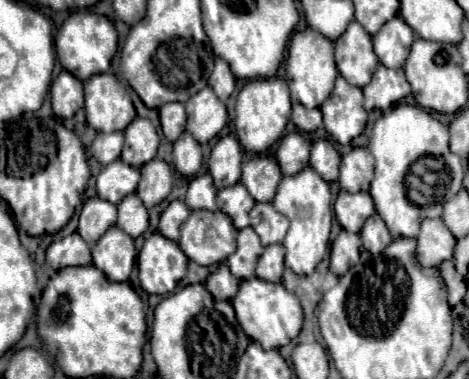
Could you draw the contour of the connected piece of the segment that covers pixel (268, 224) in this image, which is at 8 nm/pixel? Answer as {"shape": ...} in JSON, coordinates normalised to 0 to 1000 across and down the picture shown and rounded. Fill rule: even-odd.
{"shape":[[[546,538],[537,565],[554,570],[554,586],[542,596],[546,617],[554,623],[554,639],[563,649],[601,644],[601,633],[610,623],[610,607],[618,596],[614,575],[601,570],[580,538]]]}

